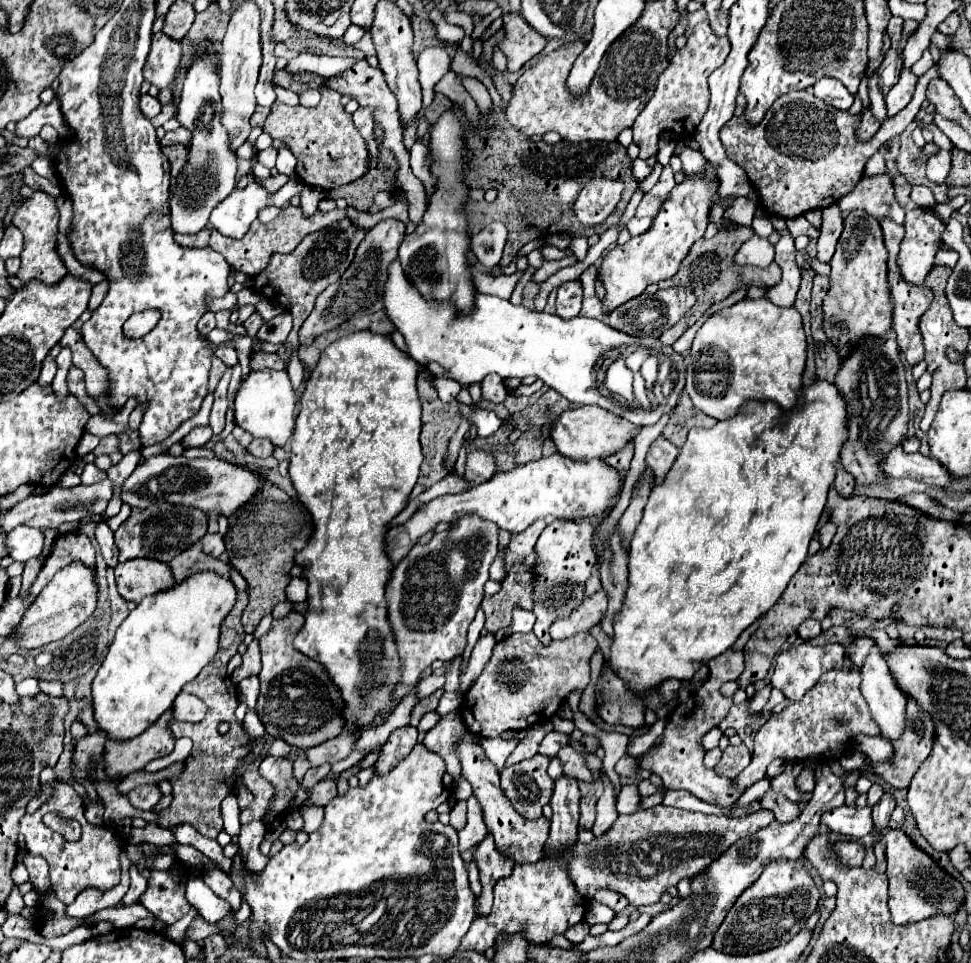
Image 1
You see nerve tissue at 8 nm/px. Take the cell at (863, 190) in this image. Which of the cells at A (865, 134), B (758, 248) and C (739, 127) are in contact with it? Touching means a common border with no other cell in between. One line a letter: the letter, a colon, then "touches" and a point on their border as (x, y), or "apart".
A: apart
B: apart
C: touches (852, 189)

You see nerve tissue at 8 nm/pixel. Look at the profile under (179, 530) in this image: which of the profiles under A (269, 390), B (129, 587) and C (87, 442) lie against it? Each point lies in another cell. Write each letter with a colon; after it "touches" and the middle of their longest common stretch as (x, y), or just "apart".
A: apart
B: touches (144, 558)
C: apart

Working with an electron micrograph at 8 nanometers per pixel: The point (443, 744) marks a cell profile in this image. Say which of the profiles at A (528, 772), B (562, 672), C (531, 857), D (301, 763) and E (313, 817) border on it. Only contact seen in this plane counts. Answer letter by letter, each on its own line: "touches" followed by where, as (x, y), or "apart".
A: apart
B: touches (462, 720)
C: touches (458, 755)
D: apart
E: apart

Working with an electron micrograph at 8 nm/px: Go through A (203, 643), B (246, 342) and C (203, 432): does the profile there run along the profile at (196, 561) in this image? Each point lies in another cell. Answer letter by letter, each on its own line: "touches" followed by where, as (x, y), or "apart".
A: touches (204, 571)
B: apart
C: apart

